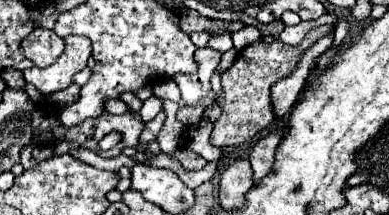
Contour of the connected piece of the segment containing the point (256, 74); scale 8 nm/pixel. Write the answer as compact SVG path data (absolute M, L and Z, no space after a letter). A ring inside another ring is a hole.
M328 26L314 28L306 36L302 46L286 46L282 42L272 42L272 44L254 42L254 44L246 46L242 52L238 52L232 68L222 74L222 92L224 92L222 102L220 102L222 116L214 122L214 130L210 136L212 144L218 148L242 144L242 142L248 142L250 138L254 138L258 132L266 130L274 122L270 86L274 82L278 82L280 78L284 78L286 74L290 74L290 70L298 64L300 50L306 50L310 46L310 42L316 42L318 38L322 38L328 32L330 32Z

